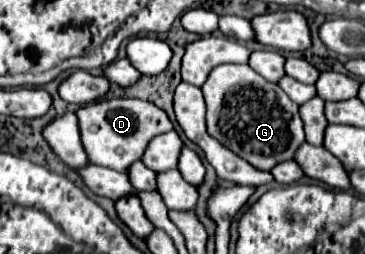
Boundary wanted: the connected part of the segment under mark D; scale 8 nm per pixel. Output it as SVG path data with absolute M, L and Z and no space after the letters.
M100 99L94 103L88 103L86 107L80 107L76 111L78 117L78 127L80 127L80 137L82 137L82 147L88 155L88 161L100 167L116 169L120 173L128 171L128 165L132 161L140 159L140 153L144 153L144 145L154 135L166 133L172 129L170 119L166 113L142 99Z

